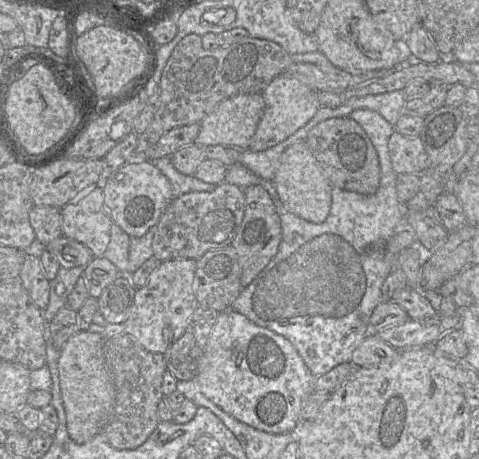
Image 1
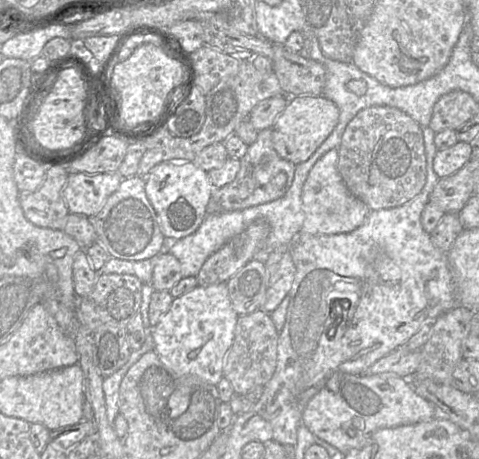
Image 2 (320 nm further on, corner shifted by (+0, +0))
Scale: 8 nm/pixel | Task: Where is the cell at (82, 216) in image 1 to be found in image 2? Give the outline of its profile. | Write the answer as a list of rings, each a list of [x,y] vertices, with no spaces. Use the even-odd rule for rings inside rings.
[[[124,178],[119,188],[107,199],[102,210],[91,218],[96,232],[96,242],[101,244],[110,258],[128,261],[151,259],[161,253],[165,236],[156,213],[145,192],[145,178]]]

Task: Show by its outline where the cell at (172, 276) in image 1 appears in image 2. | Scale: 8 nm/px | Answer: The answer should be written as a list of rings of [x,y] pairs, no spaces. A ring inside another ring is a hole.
[[[225,283],[198,285],[174,298],[169,310],[151,327],[155,351],[163,357],[164,364],[176,373],[194,376],[217,386],[223,379],[224,358],[232,345],[238,317]]]

